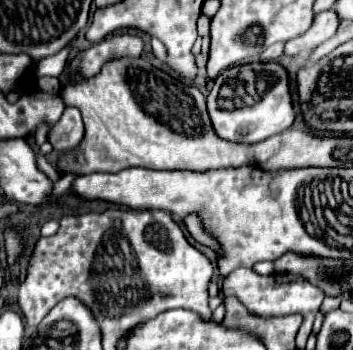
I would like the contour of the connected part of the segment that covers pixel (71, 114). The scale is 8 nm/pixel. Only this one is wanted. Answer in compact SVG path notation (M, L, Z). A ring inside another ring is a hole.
M66 107L62 117L50 127L48 143L56 151L66 151L76 147L82 141L82 137L84 137L84 125L80 111L76 107Z

